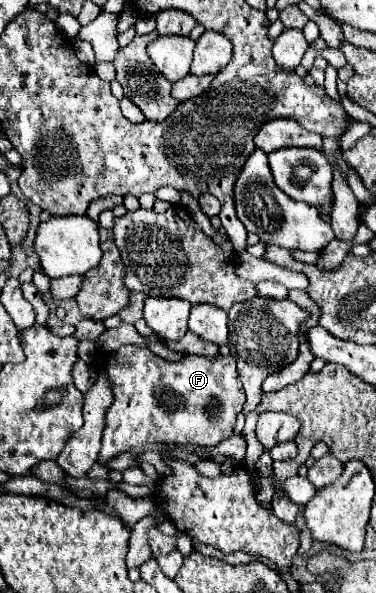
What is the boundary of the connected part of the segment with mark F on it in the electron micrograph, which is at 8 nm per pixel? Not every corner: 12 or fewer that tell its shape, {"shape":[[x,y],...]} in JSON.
{"shape":[[104,352],[102,466],[216,446],[246,402],[232,356]]}

